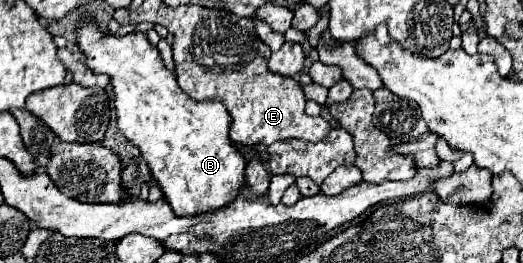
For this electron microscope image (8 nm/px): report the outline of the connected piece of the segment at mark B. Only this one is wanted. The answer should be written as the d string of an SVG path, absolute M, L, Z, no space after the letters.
M83 20L77 28L77 42L81 52L87 58L89 68L97 74L107 74L111 78L115 90L115 108L117 108L117 124L119 130L139 148L141 156L151 168L153 178L163 190L165 200L173 208L177 216L195 216L203 212L215 212L217 208L225 208L231 200L241 194L245 186L245 158L229 140L231 116L227 108L219 100L193 100L187 96L175 80L175 72L167 70L159 50L151 46L145 34L127 34L127 36L111 36L101 34L97 24Z

